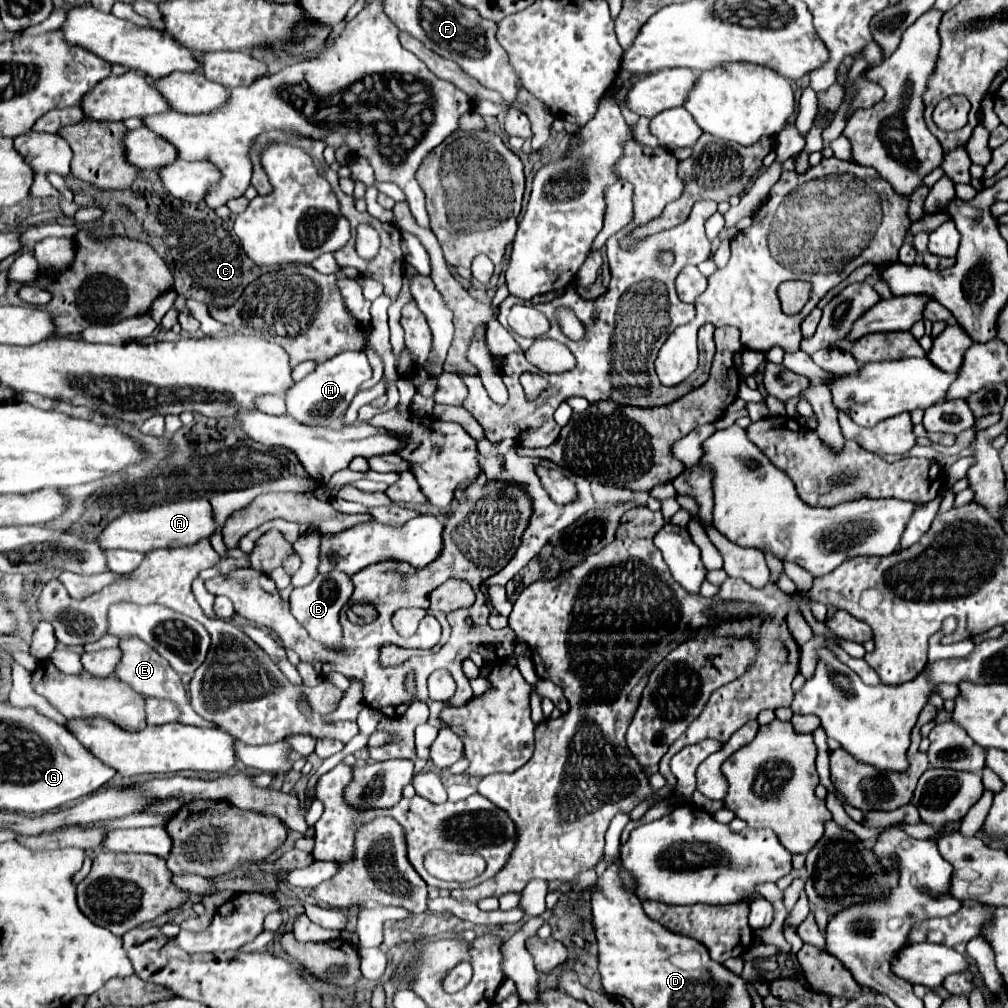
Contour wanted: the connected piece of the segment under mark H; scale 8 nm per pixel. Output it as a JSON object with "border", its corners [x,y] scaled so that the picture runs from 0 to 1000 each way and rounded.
{"border":[[[339,349],[323,359],[319,359],[310,371],[294,379],[284,389],[284,403],[286,413],[294,415],[296,419],[302,419],[306,423],[329,423],[345,405],[349,395],[353,393],[353,387],[359,379],[369,375],[369,363],[363,355],[363,351],[357,349]]]}

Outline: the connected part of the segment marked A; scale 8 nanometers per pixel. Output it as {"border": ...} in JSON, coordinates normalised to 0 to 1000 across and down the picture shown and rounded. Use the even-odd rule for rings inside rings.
{"border":[[[192,494],[192,496],[167,498],[161,502],[137,506],[137,508],[125,508],[105,522],[105,526],[97,532],[97,540],[105,546],[123,544],[123,546],[147,550],[157,544],[177,544],[177,542],[192,540],[200,534],[208,534],[214,526],[216,522],[212,518],[210,500],[204,494]]]}

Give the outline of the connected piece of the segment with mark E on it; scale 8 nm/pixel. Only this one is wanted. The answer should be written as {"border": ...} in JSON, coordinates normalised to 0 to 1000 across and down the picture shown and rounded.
{"border":[[[137,633],[119,635],[119,645],[123,647],[123,651],[121,651],[115,667],[117,667],[117,673],[121,677],[125,677],[133,687],[141,688],[143,692],[157,692],[157,694],[171,694],[171,696],[175,696],[177,702],[179,702],[179,710],[175,712],[175,716],[179,716],[179,718],[192,718],[192,720],[204,720],[206,718],[204,714],[200,714],[188,702],[188,694],[187,694],[187,688],[185,688],[185,685],[181,681],[179,671],[169,663],[169,659],[155,645],[151,645],[147,639],[143,639]]]}

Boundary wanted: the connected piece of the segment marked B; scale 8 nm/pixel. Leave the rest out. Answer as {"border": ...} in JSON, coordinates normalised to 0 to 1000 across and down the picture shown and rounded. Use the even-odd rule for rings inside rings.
{"border":[[[327,567],[315,569],[306,581],[292,583],[288,589],[288,601],[292,613],[306,625],[312,635],[321,637],[323,641],[335,641],[339,637],[339,621],[337,621],[337,605],[349,591],[349,575],[345,569]]]}

